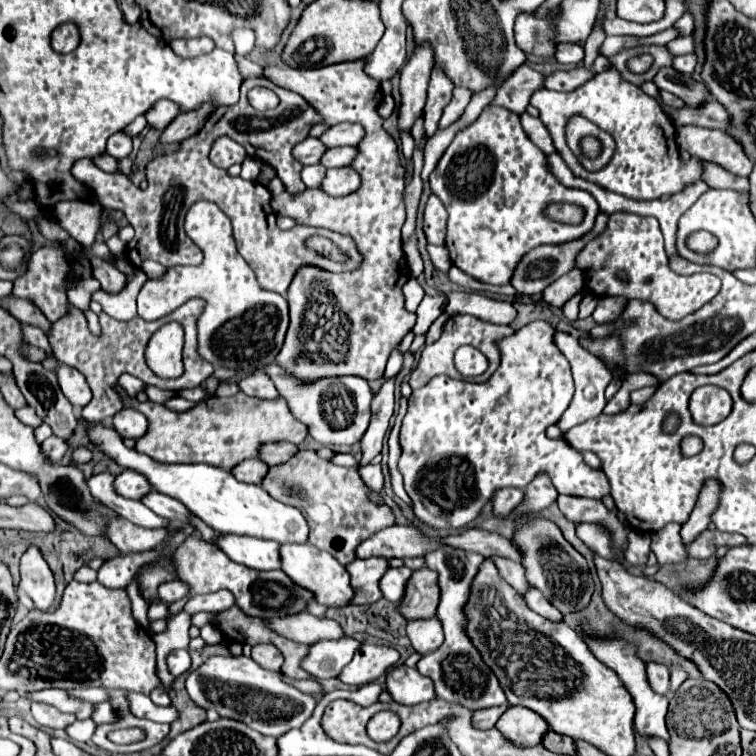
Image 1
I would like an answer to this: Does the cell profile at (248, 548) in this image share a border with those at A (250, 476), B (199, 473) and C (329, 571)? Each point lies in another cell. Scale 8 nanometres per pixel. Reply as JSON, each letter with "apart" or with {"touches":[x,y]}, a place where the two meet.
{"A":"apart","B":{"touches":[251,536]},"C":{"touches":[279,556]}}

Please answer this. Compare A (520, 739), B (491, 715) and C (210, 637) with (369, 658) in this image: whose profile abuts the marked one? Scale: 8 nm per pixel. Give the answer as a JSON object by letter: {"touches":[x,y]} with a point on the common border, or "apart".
{"A":"apart","B":"apart","C":"apart"}

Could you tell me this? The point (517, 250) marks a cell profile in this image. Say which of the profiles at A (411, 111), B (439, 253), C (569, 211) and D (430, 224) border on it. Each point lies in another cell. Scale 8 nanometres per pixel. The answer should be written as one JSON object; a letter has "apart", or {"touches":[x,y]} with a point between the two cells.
{"A":"apart","B":{"touches":[449,254]},"C":{"touches":[565,203]},"D":{"touches":[446,214]}}

